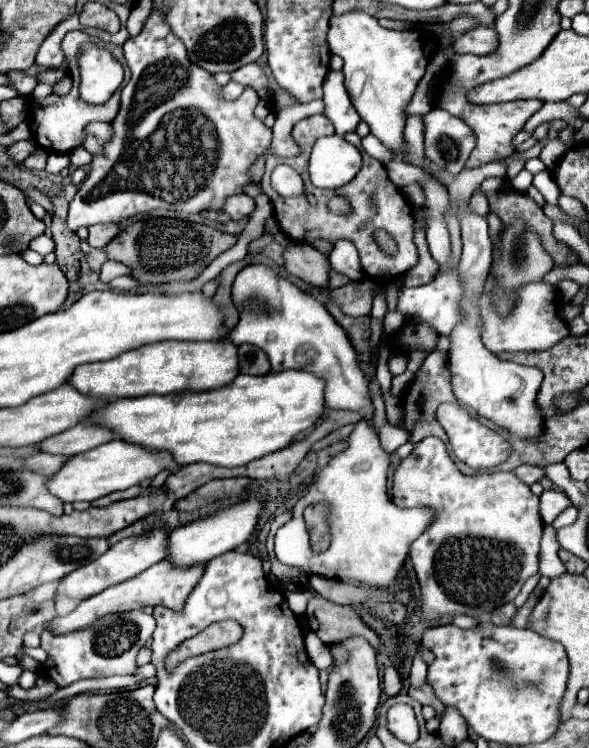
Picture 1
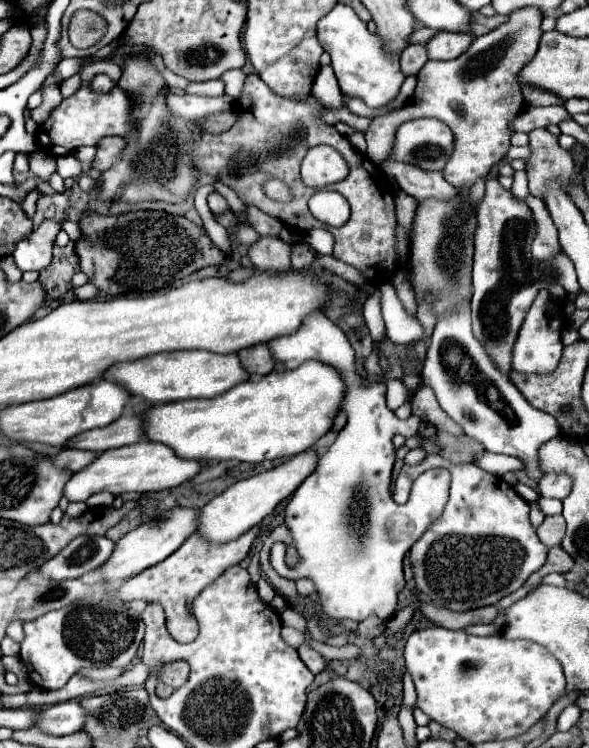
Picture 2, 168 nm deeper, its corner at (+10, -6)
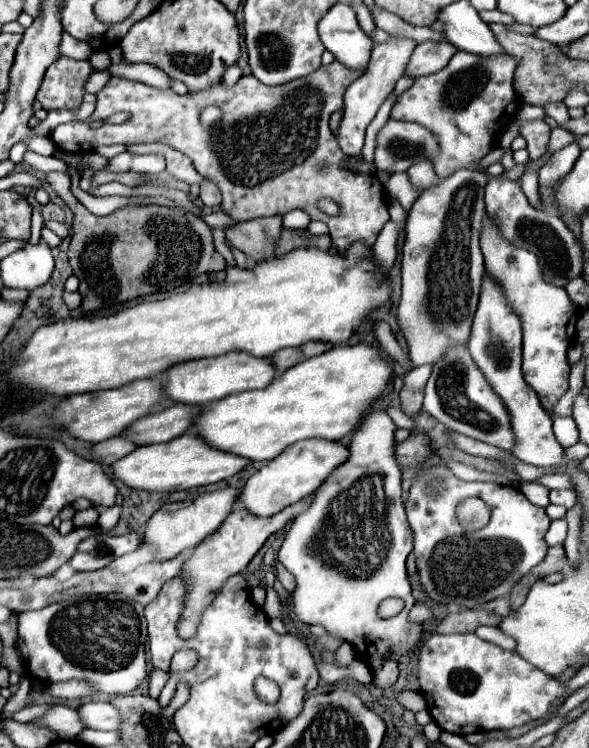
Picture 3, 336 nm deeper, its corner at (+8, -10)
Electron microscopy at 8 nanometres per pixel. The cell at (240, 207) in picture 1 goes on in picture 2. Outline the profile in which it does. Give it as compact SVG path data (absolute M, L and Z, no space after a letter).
M212 192L212 194L208 196L208 206L210 206L210 210L212 210L214 216L220 216L220 214L224 214L224 212L230 210L228 204L226 204L226 200L224 200L218 192Z

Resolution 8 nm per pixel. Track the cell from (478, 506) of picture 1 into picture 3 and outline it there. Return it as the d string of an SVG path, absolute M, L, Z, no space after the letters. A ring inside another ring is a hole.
M446 466L426 468L414 478L406 500L406 516L414 530L414 556L422 588L434 602L458 610L478 608L490 600L508 596L514 584L540 564L548 552L544 534L550 518L544 508L530 504L512 486L458 480ZM436 478L444 480L444 488L430 496L426 488ZM468 496L482 498L492 510L488 526L478 532L466 532L456 520L456 506Z

